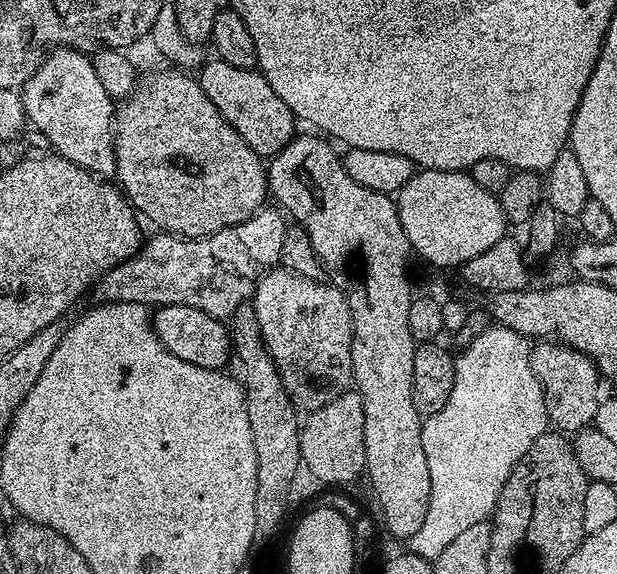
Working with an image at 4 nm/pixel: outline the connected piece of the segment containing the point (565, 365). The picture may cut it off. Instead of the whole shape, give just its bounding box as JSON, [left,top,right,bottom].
[529,341,601,433]

